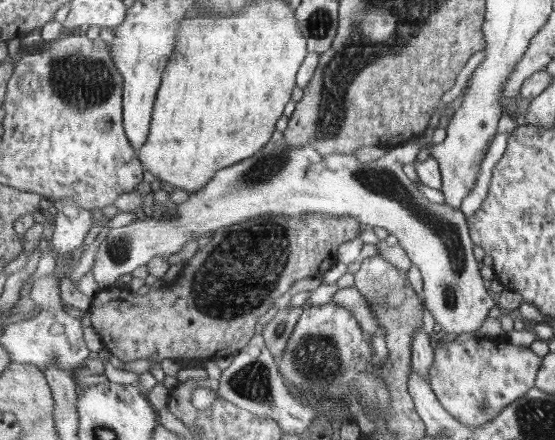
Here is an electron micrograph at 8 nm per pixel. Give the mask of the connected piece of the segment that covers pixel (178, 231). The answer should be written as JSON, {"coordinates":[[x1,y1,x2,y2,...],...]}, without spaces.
{"coordinates":[[413,137,406,143,387,147,387,153,377,160,361,162,354,155,329,154,329,157,325,157,315,146,289,148,284,145,283,139,271,141,259,154,219,170,213,179,201,188,201,191,191,194,185,202,175,206,174,217,163,221,141,219,125,227,111,228,106,239,97,247,92,272,95,279,99,281,101,289,116,288,119,277,127,273,133,275,135,270,147,265,155,259,155,256,171,257,173,253,181,251,181,246,191,239,201,243,225,226,239,224,257,216,269,214,305,216,311,212,353,216,364,227,380,226,399,239,411,263,419,267,424,277,422,294,426,308,445,333,458,335,477,331,485,323,491,307,498,303,495,303,493,297,489,295,487,278,483,275,484,269,479,269,479,261,473,255,474,241,465,212,447,203,430,203,423,195,423,191,404,171,404,164,415,162,421,149,425,147,426,145,422,145,417,137]]}

